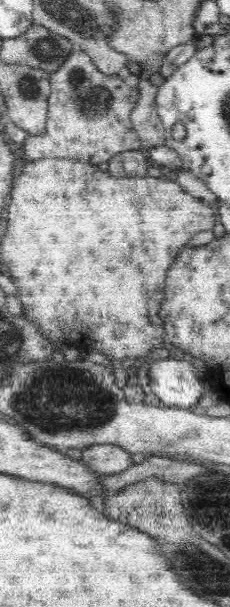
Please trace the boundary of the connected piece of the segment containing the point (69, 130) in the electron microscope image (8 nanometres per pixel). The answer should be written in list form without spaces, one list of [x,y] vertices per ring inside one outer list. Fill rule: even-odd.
[[[77,48],[58,70],[50,74],[50,81],[46,131],[27,136],[23,141],[26,160],[73,159],[98,166],[110,161],[116,153],[142,149],[130,119],[130,113],[139,101],[137,87],[128,86],[121,76],[104,75],[92,58]]]

